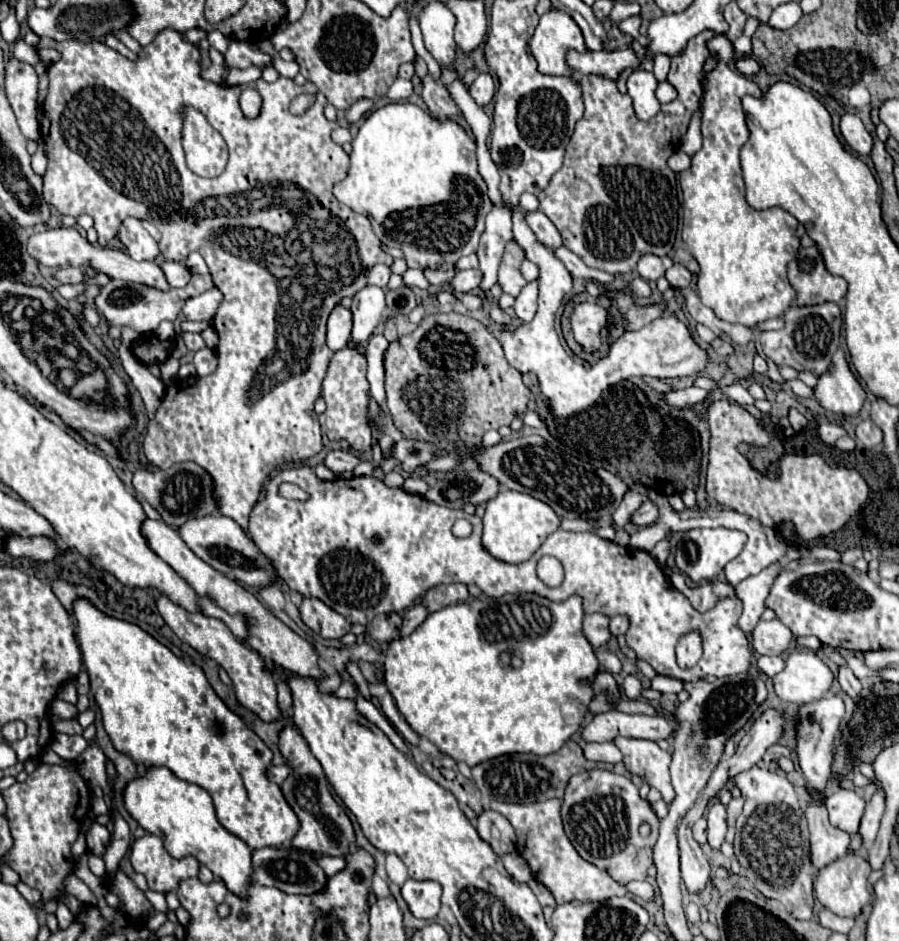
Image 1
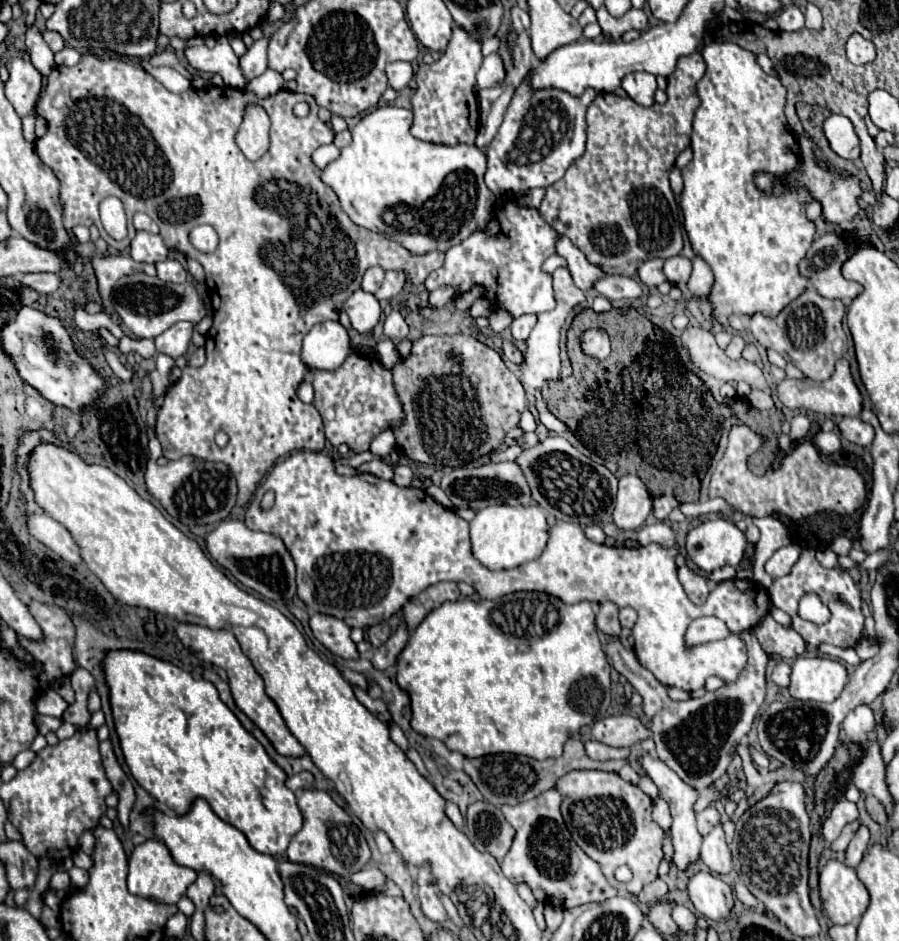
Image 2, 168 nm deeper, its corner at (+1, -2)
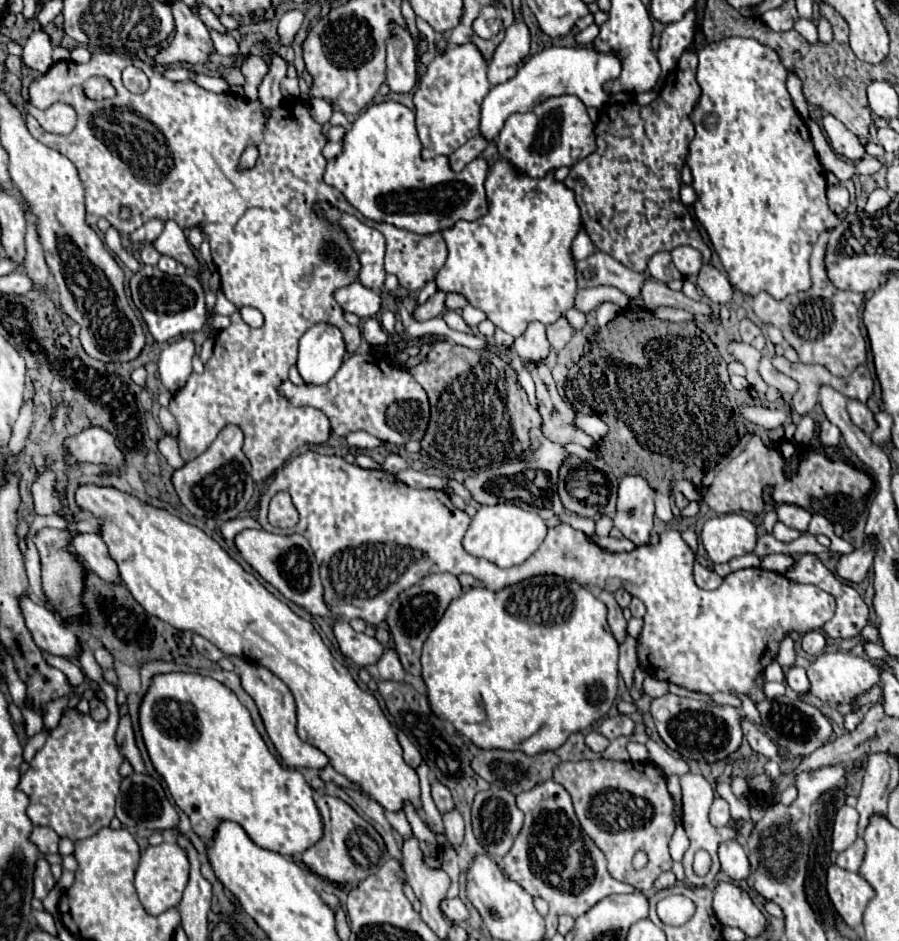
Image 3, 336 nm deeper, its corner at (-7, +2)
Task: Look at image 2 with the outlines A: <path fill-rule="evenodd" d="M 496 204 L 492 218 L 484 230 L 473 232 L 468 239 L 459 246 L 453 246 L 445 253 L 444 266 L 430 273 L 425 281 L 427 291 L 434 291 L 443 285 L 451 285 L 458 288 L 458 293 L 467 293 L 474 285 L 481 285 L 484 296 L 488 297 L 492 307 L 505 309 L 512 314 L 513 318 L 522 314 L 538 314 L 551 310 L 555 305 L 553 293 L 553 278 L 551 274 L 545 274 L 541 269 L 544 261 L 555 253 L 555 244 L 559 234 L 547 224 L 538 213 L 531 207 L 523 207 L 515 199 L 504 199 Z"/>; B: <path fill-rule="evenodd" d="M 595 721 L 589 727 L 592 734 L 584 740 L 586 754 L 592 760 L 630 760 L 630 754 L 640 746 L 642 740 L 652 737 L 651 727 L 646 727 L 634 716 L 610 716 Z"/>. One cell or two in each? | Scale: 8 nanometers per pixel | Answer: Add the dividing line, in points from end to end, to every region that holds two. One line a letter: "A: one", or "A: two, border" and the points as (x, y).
A: one
B: two, border (588, 737), (607, 745), (628, 747), (632, 750)

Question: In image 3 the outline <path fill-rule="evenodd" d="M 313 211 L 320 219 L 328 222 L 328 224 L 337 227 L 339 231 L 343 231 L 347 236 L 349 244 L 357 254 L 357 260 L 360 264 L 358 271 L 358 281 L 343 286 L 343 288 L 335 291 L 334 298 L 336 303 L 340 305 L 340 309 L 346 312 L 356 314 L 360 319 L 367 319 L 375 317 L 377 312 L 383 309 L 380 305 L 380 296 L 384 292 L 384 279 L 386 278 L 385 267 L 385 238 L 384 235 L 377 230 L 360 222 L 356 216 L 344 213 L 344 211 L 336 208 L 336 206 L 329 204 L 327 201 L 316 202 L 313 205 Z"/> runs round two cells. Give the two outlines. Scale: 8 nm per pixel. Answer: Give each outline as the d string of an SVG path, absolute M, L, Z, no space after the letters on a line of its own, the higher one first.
M327 201L316 202L313 205L313 211L320 219L328 222L328 224L337 227L339 231L343 231L347 236L349 244L352 245L352 249L357 254L357 260L360 264L358 271L358 281L362 286L370 288L371 290L384 292L384 279L386 278L385 267L385 238L384 235L377 230L367 226L360 222L356 216L352 214L344 213L344 211L336 208L336 206L329 204Z
M360 281L337 289L333 295L344 313L351 312L362 320L375 317L377 312L383 309L383 306L380 305L382 292L366 288L360 284Z

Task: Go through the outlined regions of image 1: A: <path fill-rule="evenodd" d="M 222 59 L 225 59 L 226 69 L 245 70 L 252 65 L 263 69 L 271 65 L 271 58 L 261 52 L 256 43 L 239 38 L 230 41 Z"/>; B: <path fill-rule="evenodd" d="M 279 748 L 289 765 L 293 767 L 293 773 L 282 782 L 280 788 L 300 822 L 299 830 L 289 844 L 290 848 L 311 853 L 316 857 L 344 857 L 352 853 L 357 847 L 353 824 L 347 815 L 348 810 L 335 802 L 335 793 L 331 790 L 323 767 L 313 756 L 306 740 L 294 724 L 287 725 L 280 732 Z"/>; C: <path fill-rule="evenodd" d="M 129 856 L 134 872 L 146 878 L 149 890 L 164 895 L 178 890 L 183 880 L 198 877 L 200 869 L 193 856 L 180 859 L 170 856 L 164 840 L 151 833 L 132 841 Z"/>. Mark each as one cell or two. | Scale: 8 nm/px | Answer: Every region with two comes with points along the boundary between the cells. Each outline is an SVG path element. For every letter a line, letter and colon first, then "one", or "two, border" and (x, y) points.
A: one
B: one
C: one

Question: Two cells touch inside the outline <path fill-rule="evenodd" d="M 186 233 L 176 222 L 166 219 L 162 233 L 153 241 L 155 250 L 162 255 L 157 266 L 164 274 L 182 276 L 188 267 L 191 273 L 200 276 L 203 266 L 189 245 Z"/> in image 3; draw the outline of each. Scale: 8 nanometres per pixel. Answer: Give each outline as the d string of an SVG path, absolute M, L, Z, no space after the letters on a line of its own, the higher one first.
M166 219L162 233L153 241L153 246L159 254L171 256L184 267L190 268L191 273L200 276L203 266L198 261L195 249L189 245L186 233L176 222Z
M160 256L157 266L161 272L164 272L164 274L168 275L182 276L183 274L187 273L187 267L184 267L181 262L171 258L171 256Z

